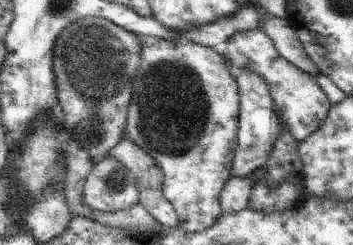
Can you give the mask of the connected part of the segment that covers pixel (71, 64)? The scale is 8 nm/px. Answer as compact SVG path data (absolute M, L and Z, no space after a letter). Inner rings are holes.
M100 17L67 24L53 46L57 102L65 114L65 156L68 174L65 195L72 216L82 215L109 227L131 226L159 229L157 220L140 204L114 213L100 212L83 199L83 188L90 171L122 140L133 82L141 59L141 44L134 33Z

